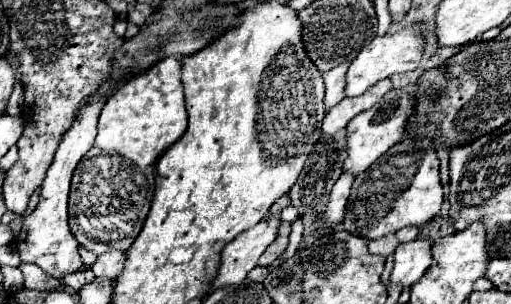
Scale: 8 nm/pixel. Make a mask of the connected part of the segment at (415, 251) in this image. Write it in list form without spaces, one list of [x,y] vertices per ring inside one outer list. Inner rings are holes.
[[[411,241],[405,245],[399,245],[395,251],[393,271],[389,281],[405,287],[411,287],[415,281],[423,277],[427,267],[431,265],[431,243],[427,241]]]

